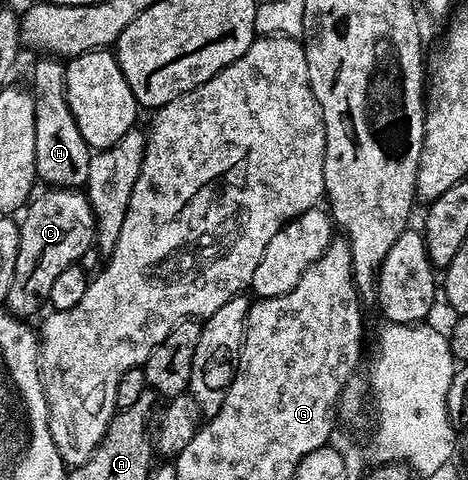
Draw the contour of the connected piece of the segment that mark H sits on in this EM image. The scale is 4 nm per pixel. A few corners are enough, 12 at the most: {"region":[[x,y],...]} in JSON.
{"region":[[66,64],[31,69],[35,176],[86,186],[92,149],[73,119]]}

